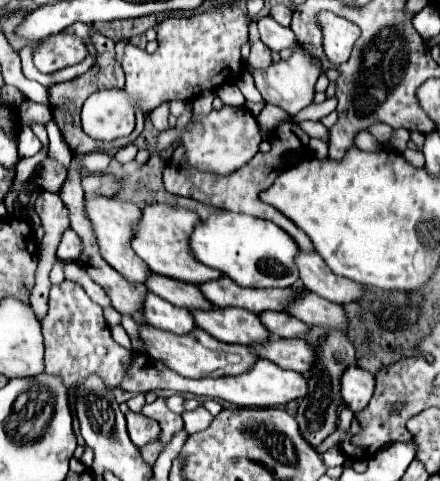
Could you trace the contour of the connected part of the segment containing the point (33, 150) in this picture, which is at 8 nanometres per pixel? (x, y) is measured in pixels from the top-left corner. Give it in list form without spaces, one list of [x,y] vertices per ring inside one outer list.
[[[27,124],[21,126],[19,130],[19,136],[17,136],[17,144],[19,144],[19,156],[21,158],[29,158],[29,156],[35,156],[39,152],[39,148],[43,146],[37,136],[31,132],[31,128]]]

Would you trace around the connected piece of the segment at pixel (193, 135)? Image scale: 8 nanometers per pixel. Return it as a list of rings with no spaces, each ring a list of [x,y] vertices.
[[[223,106],[219,112],[213,110],[209,116],[195,122],[193,128],[183,134],[181,144],[187,148],[187,162],[191,166],[223,176],[249,162],[259,152],[261,140],[263,138],[259,134],[259,124],[245,106]]]

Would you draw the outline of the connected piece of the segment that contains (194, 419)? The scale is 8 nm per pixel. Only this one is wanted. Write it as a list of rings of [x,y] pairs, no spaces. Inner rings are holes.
[[[199,406],[193,412],[183,412],[183,422],[185,422],[187,434],[201,432],[203,428],[207,428],[207,424],[211,424],[211,420],[213,420],[213,416],[203,406]]]

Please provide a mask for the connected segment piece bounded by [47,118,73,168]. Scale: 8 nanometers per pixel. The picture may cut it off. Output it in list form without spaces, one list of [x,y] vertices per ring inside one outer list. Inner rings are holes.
[[[53,118],[47,122],[47,134],[49,134],[49,154],[57,162],[61,162],[65,168],[69,168],[69,160],[71,160],[73,152],[69,152],[69,146],[67,146],[67,142],[65,142],[65,138]]]

